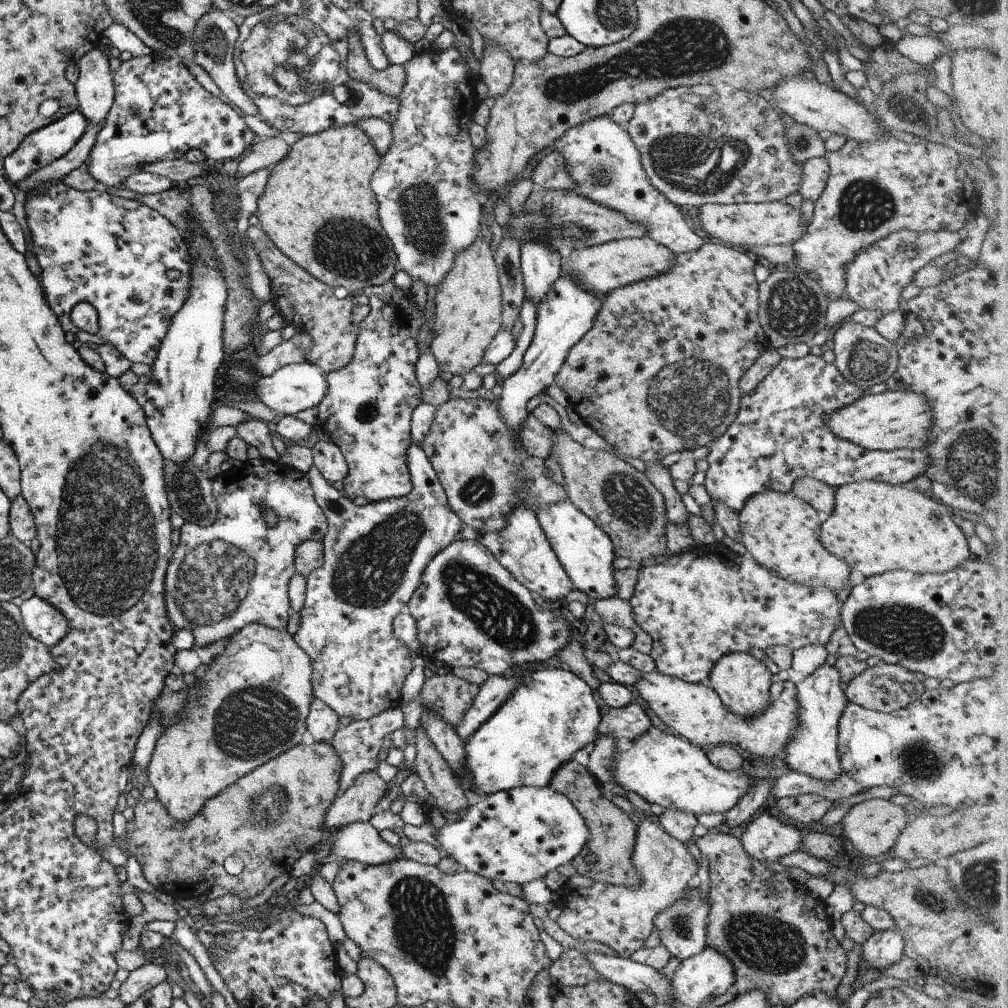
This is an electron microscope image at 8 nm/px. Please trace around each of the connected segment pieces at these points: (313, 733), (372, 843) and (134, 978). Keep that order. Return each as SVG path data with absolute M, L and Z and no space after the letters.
M311 696L308 714L305 720L306 731L314 742L330 742L334 733L338 730L338 717L331 708Z
M351 822L351 824L345 824L341 826L339 830L331 832L327 837L329 844L331 844L331 858L353 860L361 862L367 865L387 864L387 862L393 862L393 860L399 860L401 854L401 848L407 844L407 840L403 840L403 844L397 846L389 846L385 840L381 840L375 828L369 824L369 822Z
M153 961L143 964L136 970L131 970L129 976L122 982L117 990L117 999L121 1004L131 1004L153 986L166 982L166 973L160 963Z

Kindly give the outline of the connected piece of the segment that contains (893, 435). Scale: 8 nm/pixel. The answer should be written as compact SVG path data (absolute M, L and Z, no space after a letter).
M885 391L865 394L862 398L827 414L825 426L835 436L869 451L923 449L931 426L931 410L927 400L909 391Z

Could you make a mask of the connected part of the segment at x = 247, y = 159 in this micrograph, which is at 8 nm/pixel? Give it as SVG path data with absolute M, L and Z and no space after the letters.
M275 136L252 144L252 146L237 160L237 178L245 177L261 168L271 167L279 163L290 150L289 146Z

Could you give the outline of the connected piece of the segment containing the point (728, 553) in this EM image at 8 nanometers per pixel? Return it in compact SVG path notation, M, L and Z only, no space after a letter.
M716 541L714 544L708 546L697 545L696 547L695 550L681 552L681 554L672 554L669 556L666 553L667 558L663 562L637 568L637 582L633 586L633 592L631 592L631 598L629 598L628 602L637 629L643 630L643 633L646 633L651 638L652 644L649 656L658 673L679 678L687 683L706 684L708 674L713 669L715 662L725 654L733 654L735 652L749 654L752 647L765 651L769 646L775 645L785 646L791 652L808 645L824 647L829 641L832 632L837 627L842 626L841 616L839 616L839 610L843 600L842 595L837 595L831 592L831 590L822 588L821 586L815 588L800 586L799 584L785 580L785 578L779 578L775 572L769 572L767 568L762 568L746 553L732 547L730 544L723 545L721 542Z

